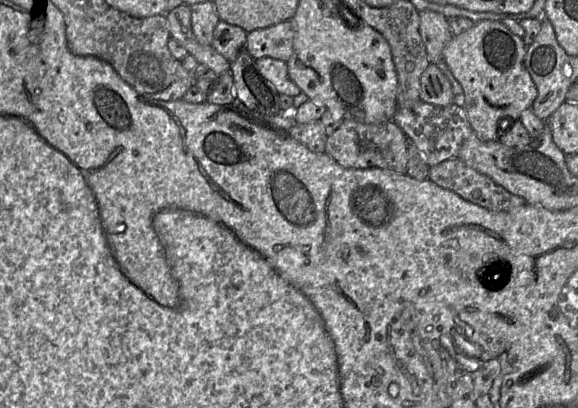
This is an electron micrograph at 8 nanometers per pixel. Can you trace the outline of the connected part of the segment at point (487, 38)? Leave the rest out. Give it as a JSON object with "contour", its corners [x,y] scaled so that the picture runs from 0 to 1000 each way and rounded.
{"contour":[[[834,49],[827,56],[822,56],[820,64],[808,76],[787,86],[782,91],[779,103],[772,110],[772,115],[766,123],[766,147],[784,179],[789,196],[796,203],[796,208],[801,216],[803,223],[803,270],[806,272],[810,297],[813,301],[813,309],[817,314],[818,326],[834,346],[839,348],[851,348],[858,346],[863,338],[863,331],[867,328],[867,301],[869,294],[874,289],[875,294],[893,294],[898,292],[901,284],[901,277],[907,270],[917,267],[924,245],[929,235],[929,216],[926,211],[926,203],[922,201],[917,179],[913,176],[910,159],[908,159],[908,135],[912,125],[912,113],[907,103],[907,96],[889,83],[886,76],[882,76],[870,56],[865,51],[853,51],[853,49]]]}

